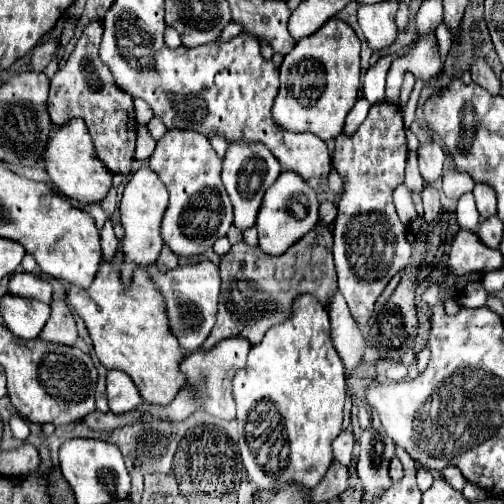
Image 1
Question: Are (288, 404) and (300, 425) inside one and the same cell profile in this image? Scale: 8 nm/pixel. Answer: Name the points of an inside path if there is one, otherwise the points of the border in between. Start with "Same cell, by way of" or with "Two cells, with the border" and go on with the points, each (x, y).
Same cell, by way of (297, 414)

